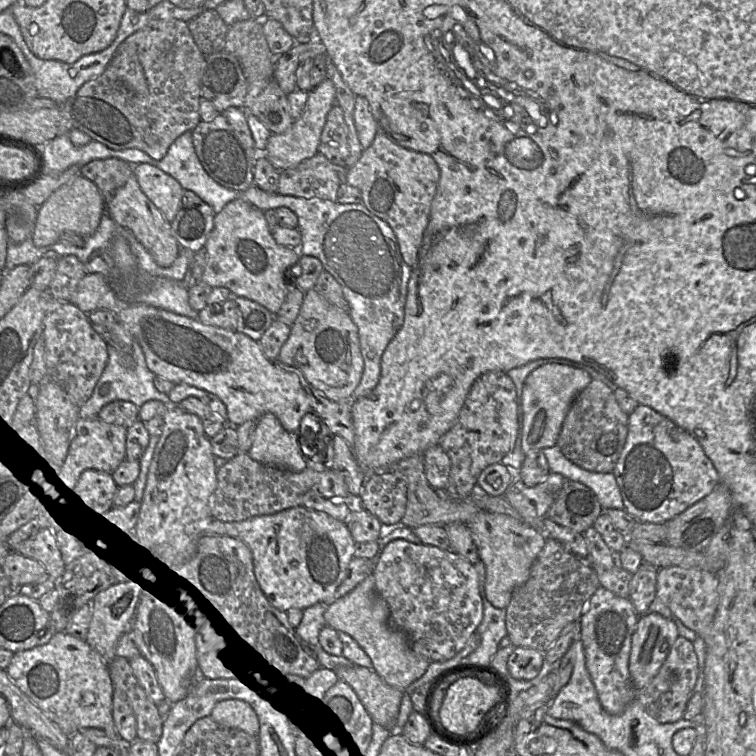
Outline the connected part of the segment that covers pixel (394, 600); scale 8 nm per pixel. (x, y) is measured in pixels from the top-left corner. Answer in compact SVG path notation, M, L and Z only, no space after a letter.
M394 540L383 548L371 574L377 593L388 605L392 626L407 635L415 653L432 662L453 658L483 619L478 573L452 550Z

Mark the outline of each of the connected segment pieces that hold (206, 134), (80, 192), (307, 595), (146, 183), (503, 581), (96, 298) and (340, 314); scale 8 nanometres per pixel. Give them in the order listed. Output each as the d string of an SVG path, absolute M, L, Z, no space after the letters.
M217 113L210 121L200 121L191 131L195 152L207 174L221 186L242 193L254 183L254 162L240 143L226 118Z
M78 175L55 190L38 207L31 240L35 246L44 247L57 243L66 232L73 232L81 237L90 236L97 230L104 213L105 201L97 186L82 175Z
M302 506L286 509L271 515L255 516L239 522L222 522L211 517L186 525L185 532L197 541L205 535L225 535L244 542L251 550L254 576L269 603L280 611L291 608L304 610L317 603L329 600L346 577L346 570L354 552L355 541L344 522L324 512Z
M146 163L134 165L133 173L142 192L171 223L181 208L184 195L180 183L161 169Z
M480 511L466 524L478 549L480 561L486 569L485 594L498 609L508 607L514 591L529 578L530 570L547 538L532 526L505 514Z
M86 274L76 288L74 303L82 312L109 310L135 341L141 346L148 369L157 377L175 385L187 384L216 395L226 406L227 423L234 427L246 421L257 421L266 413L274 414L282 427L298 436L302 418L312 412L308 396L293 373L282 370L263 353L259 341L247 335L216 326L206 325L198 319L188 318L173 312L142 303L128 303L120 299L110 286L108 279L99 274Z
M315 288L305 292L300 311L291 325L288 339L281 347L278 360L301 370L315 389L333 401L351 397L364 371L357 326L348 312L327 302Z

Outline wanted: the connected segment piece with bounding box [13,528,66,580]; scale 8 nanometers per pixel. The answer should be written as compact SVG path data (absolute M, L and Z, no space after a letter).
M44 528L24 540L13 552L37 560L44 566L50 578L55 580L61 579L66 570L55 534L49 528Z

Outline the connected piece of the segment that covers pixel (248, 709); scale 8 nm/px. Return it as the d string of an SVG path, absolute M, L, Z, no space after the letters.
M222 700L214 706L211 717L224 726L243 730L255 737L259 736L259 718L252 706L245 701Z

